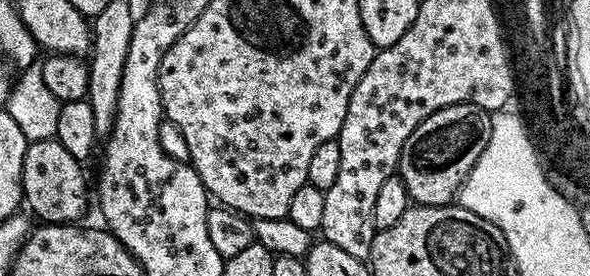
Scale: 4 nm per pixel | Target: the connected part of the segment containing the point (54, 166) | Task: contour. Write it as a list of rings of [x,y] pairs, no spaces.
[[[56,138],[44,139],[41,142],[29,143],[23,159],[23,177],[21,178],[22,198],[26,206],[44,223],[78,222],[87,209],[87,183],[81,169],[82,162],[72,157]]]

